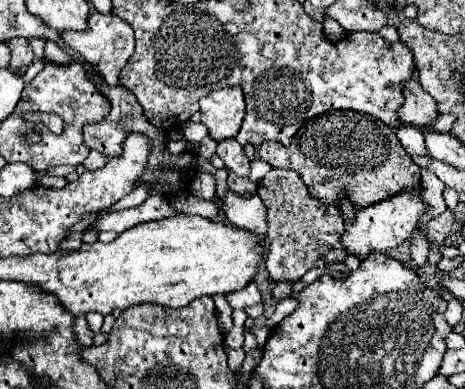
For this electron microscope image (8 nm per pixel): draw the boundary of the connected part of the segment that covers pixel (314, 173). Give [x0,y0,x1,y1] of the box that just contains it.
[258,111,420,207]

